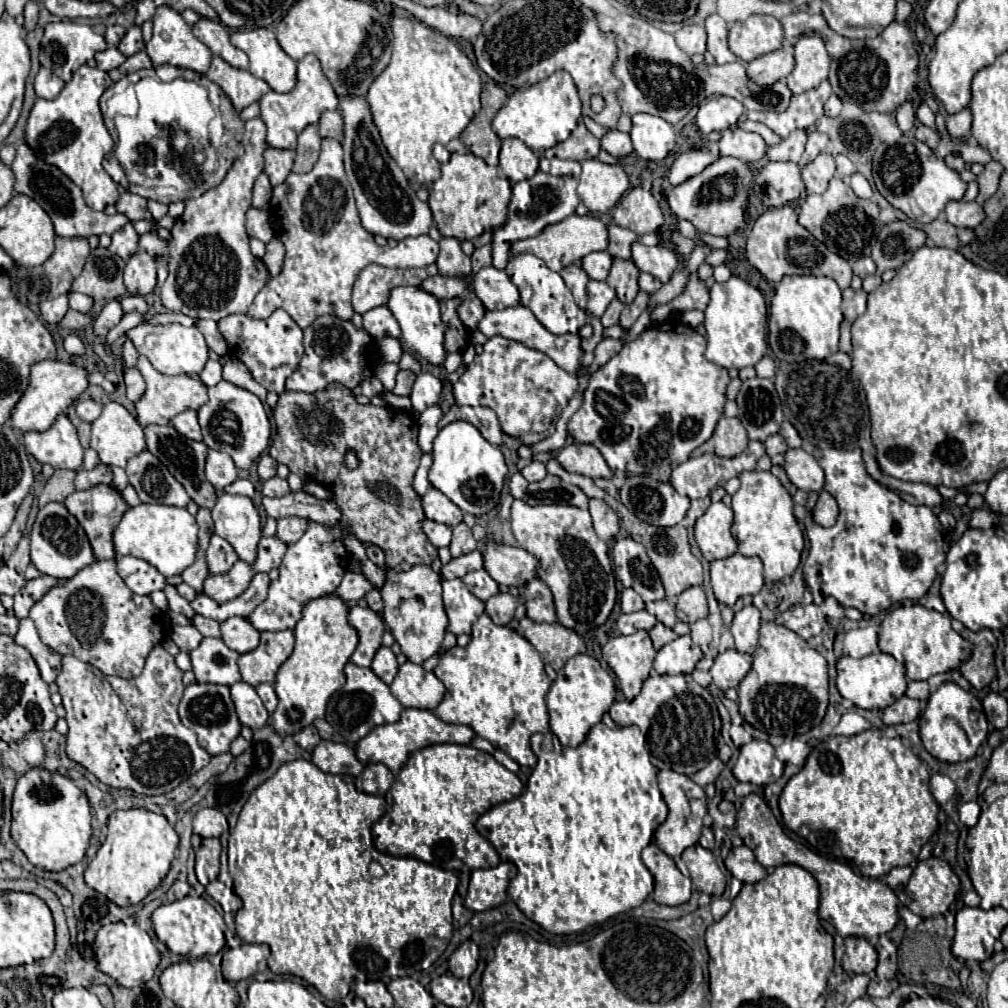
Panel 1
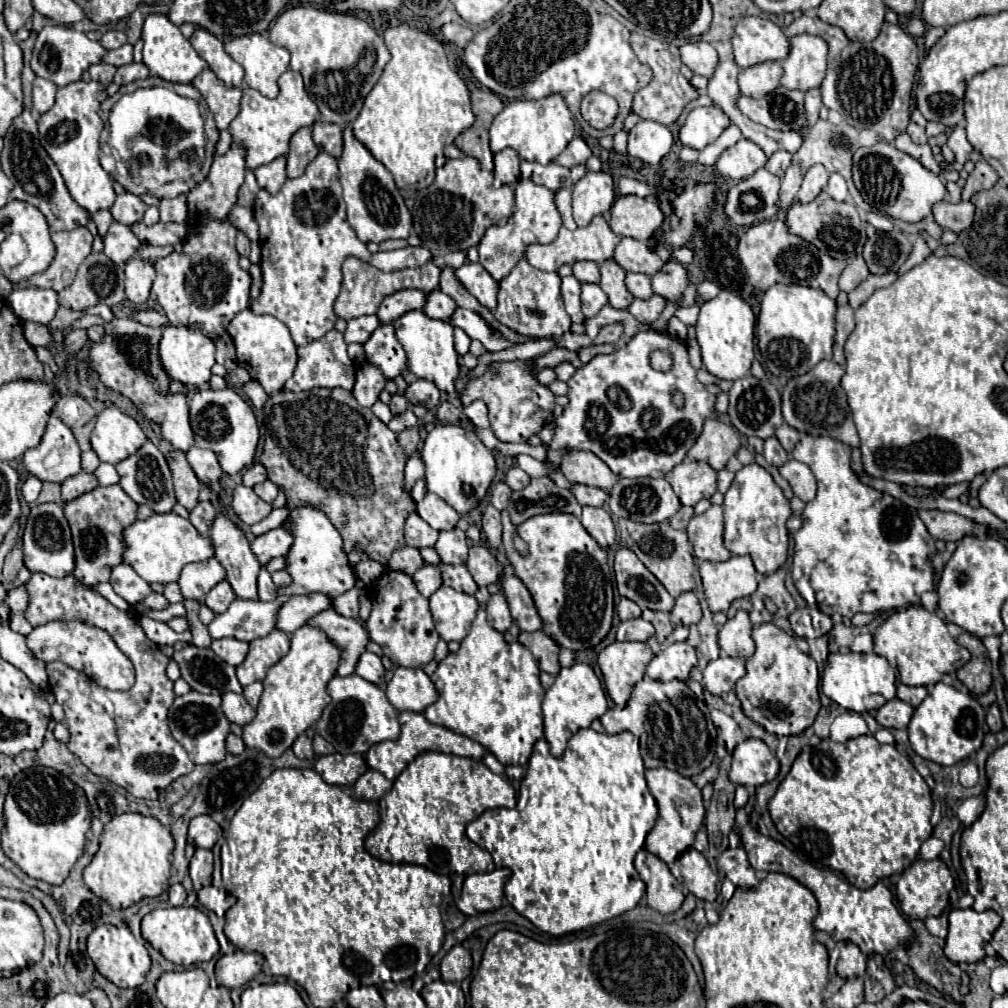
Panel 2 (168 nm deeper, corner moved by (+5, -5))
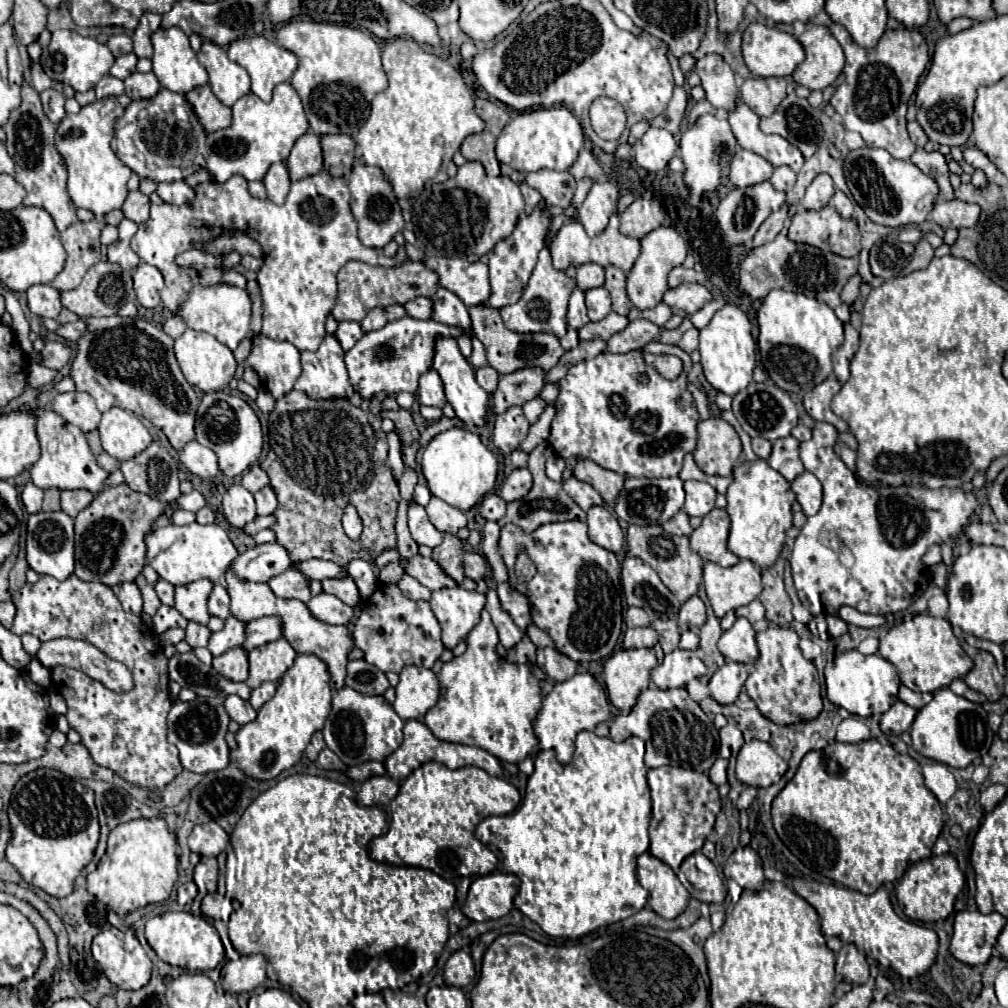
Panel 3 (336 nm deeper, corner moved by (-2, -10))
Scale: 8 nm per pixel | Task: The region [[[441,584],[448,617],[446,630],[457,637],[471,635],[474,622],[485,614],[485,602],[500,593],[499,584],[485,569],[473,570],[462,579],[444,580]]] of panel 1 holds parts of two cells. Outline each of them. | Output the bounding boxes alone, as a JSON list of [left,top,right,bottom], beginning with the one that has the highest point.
[[462,569,500,602],[441,578,485,637]]

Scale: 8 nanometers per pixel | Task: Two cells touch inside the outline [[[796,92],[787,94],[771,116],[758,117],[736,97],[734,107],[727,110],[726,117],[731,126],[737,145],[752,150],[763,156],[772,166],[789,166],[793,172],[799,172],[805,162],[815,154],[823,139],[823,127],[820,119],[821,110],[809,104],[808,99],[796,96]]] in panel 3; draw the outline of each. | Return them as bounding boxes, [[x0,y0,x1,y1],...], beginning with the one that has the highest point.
[[759,92,823,159],[725,97,805,172]]

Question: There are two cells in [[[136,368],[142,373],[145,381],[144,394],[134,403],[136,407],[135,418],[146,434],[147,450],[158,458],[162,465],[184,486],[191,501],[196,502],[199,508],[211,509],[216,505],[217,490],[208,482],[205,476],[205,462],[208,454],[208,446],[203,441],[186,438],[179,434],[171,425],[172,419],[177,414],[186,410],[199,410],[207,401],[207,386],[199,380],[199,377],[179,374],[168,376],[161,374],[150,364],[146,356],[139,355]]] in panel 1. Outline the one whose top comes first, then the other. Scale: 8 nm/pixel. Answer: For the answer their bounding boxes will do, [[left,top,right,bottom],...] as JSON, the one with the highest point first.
[[134,355,207,428],[143,425,219,509]]

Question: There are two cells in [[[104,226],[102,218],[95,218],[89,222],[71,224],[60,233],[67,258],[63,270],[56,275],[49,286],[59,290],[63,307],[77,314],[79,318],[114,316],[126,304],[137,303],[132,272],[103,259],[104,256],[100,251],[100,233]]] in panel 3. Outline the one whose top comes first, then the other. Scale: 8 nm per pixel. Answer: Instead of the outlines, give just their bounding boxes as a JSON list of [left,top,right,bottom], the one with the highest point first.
[[49,218,104,293],[61,259,137,318]]

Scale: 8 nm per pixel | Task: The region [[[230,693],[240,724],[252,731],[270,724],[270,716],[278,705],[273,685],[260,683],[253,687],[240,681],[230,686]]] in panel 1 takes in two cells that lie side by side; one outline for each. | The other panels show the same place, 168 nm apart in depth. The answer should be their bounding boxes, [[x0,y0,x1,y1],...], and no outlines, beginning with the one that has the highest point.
[[230,681,270,730],[255,683,278,716]]

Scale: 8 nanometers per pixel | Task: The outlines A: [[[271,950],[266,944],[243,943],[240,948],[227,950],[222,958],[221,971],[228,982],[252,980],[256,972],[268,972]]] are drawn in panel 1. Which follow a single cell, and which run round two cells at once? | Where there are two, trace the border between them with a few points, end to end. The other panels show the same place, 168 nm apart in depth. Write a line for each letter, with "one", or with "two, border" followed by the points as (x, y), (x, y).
A: one

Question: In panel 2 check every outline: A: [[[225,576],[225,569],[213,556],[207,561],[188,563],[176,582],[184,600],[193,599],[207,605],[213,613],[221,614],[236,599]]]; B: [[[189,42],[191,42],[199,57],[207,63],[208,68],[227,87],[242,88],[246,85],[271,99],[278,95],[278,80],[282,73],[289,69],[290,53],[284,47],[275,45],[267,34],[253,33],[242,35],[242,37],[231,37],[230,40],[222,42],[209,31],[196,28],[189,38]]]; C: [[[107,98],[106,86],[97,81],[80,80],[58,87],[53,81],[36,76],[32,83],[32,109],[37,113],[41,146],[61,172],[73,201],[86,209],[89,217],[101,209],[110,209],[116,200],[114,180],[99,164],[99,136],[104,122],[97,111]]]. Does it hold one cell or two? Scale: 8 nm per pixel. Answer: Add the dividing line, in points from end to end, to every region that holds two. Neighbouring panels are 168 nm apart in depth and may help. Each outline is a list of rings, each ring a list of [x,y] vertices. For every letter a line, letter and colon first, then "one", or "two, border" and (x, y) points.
A: two, border (224, 580), (220, 580), (207, 593), (203, 600), (204, 603)
B: two, border (224, 42), (224, 50), (243, 69), (243, 82), (245, 84)
C: two, border (58, 87), (55, 92), (54, 103), (46, 111), (37, 115)

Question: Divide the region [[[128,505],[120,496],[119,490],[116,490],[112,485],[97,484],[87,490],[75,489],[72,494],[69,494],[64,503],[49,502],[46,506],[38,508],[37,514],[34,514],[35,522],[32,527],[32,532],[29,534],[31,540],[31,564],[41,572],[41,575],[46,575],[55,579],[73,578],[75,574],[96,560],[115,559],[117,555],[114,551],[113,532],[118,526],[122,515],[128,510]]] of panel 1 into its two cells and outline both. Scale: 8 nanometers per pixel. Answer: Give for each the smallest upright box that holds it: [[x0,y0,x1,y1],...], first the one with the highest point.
[[64,484,129,560],[28,502,97,579]]

